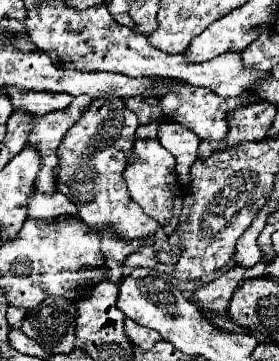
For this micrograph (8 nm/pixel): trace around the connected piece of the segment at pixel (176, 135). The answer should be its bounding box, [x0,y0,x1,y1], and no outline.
[159,121,199,185]

